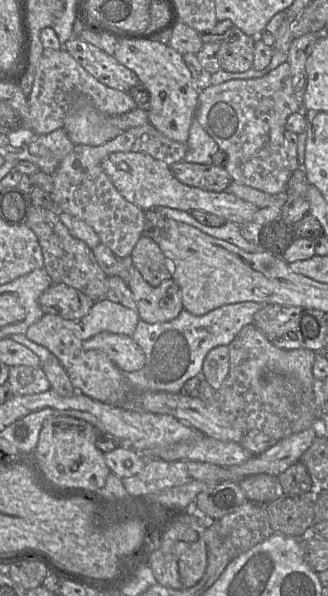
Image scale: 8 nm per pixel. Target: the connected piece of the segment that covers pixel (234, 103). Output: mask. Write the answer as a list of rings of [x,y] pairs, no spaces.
[[[284,62],[261,78],[233,79],[200,90],[195,118],[218,144],[219,150],[228,155],[228,162],[224,168],[233,182],[275,196],[286,190],[292,173],[288,169],[286,155],[285,123],[292,113],[300,110],[302,111],[302,105],[294,94],[290,64]]]

